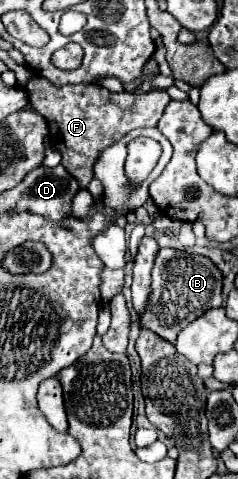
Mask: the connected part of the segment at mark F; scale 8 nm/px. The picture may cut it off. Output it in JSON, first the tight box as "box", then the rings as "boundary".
{"box":[26,77,170,187],"boundary":[[[32,77],[26,83],[26,93],[28,93],[28,101],[32,103],[32,107],[48,121],[48,125],[50,125],[50,143],[52,143],[54,149],[60,151],[62,165],[68,169],[68,173],[72,173],[72,177],[76,177],[80,187],[88,187],[88,183],[94,179],[94,171],[92,171],[94,163],[102,155],[102,151],[106,147],[110,147],[112,143],[122,139],[132,129],[156,127],[156,123],[160,121],[168,101],[170,101],[166,91],[152,91],[148,95],[136,97],[136,95],[132,95],[128,91],[112,93],[112,91],[108,91],[104,87],[98,87],[98,85],[64,85],[64,87],[56,87],[52,83],[48,83],[44,77]]]}

